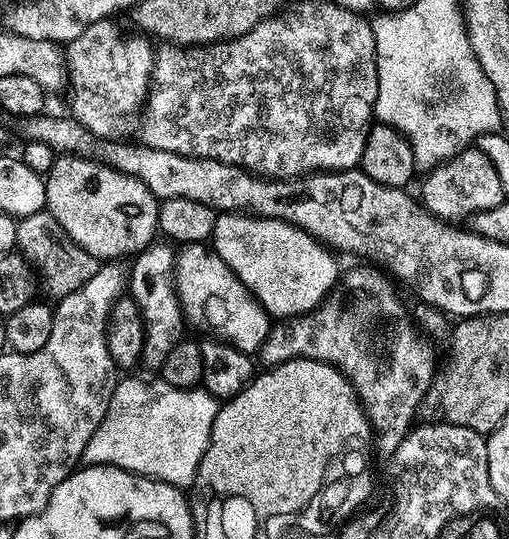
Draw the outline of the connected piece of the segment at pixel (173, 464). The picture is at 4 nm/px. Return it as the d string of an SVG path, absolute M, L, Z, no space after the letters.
M122 378L113 391L105 420L97 427L91 441L87 441L87 449L83 449L81 463L90 467L118 467L136 475L145 475L148 479L158 479L173 487L192 488L199 461L209 444L211 425L217 416L218 406L219 400L204 389L175 389L175 385L160 381L148 383L145 379Z

